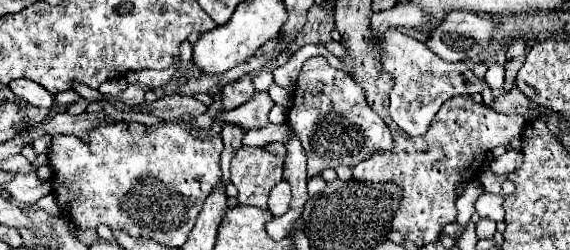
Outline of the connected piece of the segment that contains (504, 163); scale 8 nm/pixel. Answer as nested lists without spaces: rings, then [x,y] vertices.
[[[508,149],[502,157],[498,157],[498,159],[494,159],[494,161],[490,163],[490,169],[492,169],[496,175],[508,175],[508,173],[516,171],[520,165],[522,165],[522,151]]]

